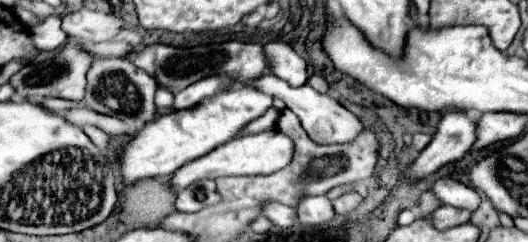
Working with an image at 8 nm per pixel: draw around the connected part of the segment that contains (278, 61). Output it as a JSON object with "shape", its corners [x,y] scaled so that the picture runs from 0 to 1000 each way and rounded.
{"shape":[[[515,174],[500,190],[500,215],[511,256],[511,298],[519,298],[527,322],[542,331],[549,355],[564,364],[580,347],[580,256],[538,174]]]}

